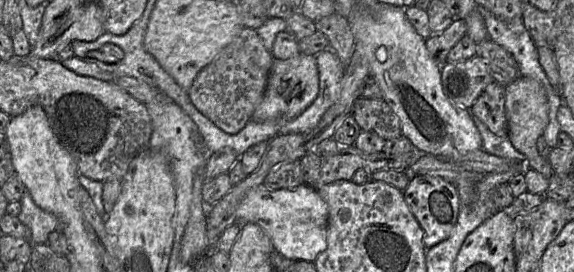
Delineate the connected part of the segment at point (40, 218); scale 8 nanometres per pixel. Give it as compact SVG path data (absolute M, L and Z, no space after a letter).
M26 190L20 199L21 211L18 219L30 230L33 245L47 243L49 234L60 229L60 220L52 213L38 207Z

